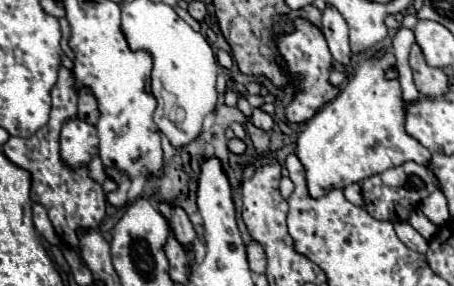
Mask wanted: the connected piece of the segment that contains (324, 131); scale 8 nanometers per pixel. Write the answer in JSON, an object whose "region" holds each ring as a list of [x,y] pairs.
{"region":[[[391,51],[363,61],[349,85],[329,105],[319,109],[299,133],[297,157],[305,165],[307,187],[313,197],[321,197],[321,189],[343,189],[405,161],[429,163],[431,153],[405,131],[405,101],[399,81],[385,77],[389,69],[395,69]]]}

